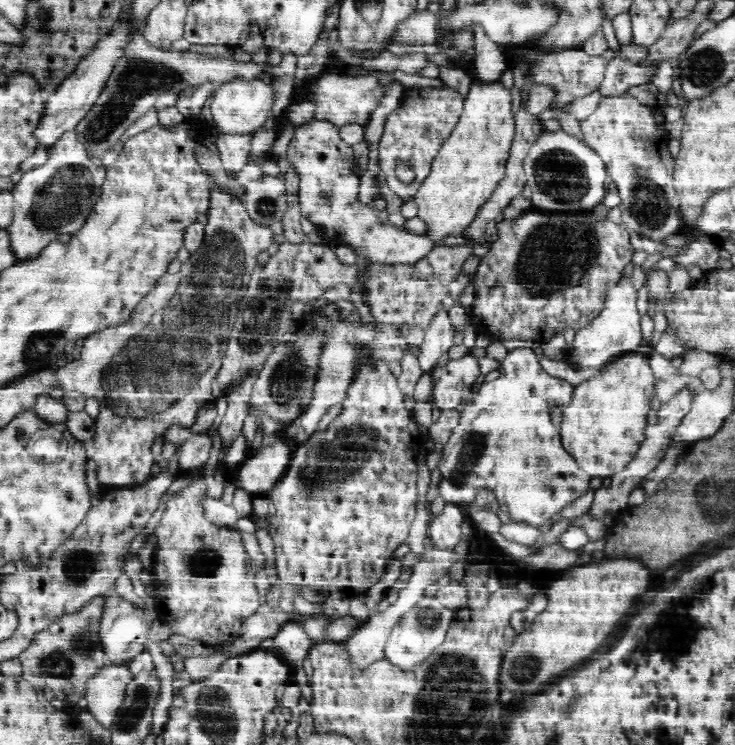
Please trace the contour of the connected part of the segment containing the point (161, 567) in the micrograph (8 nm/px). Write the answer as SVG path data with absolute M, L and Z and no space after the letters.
M200 479L170 498L154 533L158 544L150 571L158 579L152 601L160 620L168 622L176 634L213 646L236 638L242 620L260 608L260 592L255 582L257 567L244 550L240 533L207 520L200 504L204 496L206 484Z

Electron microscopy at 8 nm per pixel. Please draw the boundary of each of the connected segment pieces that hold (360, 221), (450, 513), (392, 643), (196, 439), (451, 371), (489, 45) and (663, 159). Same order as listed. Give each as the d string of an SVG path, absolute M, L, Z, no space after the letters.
M313 117L295 127L294 136L288 142L287 156L300 172L298 196L302 216L324 230L331 240L348 244L354 250L363 248L378 264L414 264L426 258L438 245L428 234L416 234L406 228L380 222L376 209L358 202L361 172L354 158L354 148L340 135L340 125Z
M445 501L442 512L430 526L430 536L436 549L451 551L462 541L462 524L469 521L458 503Z
M423 595L418 606L414 606L410 612L407 612L392 629L386 644L386 658L400 668L410 668L420 664L446 640L446 634L457 613L458 610L441 604L440 600L436 599L436 595Z
M206 431L197 434L191 434L190 440L177 446L175 452L175 466L182 471L188 471L206 464L210 448L212 446L212 435Z
M468 354L460 360L449 360L445 366L435 367L431 372L433 380L433 401L442 409L464 410L462 390L472 387L480 376L478 367L480 357Z
M476 28L473 34L474 66L471 70L474 77L486 81L499 80L502 72L510 66L507 49L491 40L482 28Z
M627 94L622 97L603 98L588 118L579 121L579 127L584 135L582 141L604 159L610 179L619 188L618 192L622 195L620 206L622 222L627 232L644 235L663 243L669 234L678 233L684 222L680 214L678 191L673 183L674 159L668 153L668 133L659 116L660 113L657 113L656 109L638 104Z

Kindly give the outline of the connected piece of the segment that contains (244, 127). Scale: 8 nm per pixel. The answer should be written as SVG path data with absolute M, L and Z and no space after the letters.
M268 79L252 81L235 81L214 89L214 100L211 104L213 121L219 132L228 134L248 134L263 125L272 115L271 111L278 100L278 88Z

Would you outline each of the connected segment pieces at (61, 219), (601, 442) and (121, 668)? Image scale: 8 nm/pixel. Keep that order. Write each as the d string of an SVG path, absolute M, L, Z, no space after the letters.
M66 131L54 144L46 148L46 158L41 165L29 169L22 174L18 184L13 184L14 216L12 224L8 227L12 233L12 243L16 249L16 257L24 259L33 257L48 243L57 242L58 234L76 233L82 226L84 217L91 211L92 205L97 201L100 185L104 180L105 168L95 167L90 161L85 146L78 140L76 131Z
M640 347L616 356L605 372L576 385L572 402L563 409L562 444L591 478L610 478L626 470L648 438L648 416L658 396L653 353Z
M132 661L122 664L108 662L86 679L86 710L105 728L109 729L114 722L117 710L124 704L128 686L136 676L132 670Z

